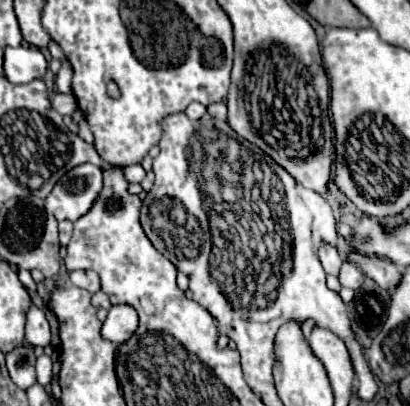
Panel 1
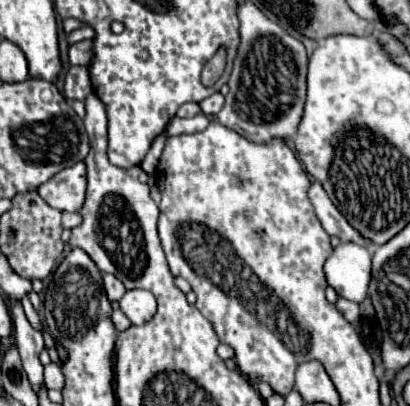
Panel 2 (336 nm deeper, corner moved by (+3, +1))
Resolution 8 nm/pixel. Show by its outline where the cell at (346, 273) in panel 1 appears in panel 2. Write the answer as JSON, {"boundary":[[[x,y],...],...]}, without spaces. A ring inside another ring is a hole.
{"boundary":[[[341,242],[325,262],[329,286],[347,300],[363,302],[371,280],[371,252],[353,242]]]}

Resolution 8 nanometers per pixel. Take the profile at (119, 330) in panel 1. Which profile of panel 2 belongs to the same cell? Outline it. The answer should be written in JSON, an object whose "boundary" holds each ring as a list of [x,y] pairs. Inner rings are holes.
{"boundary":[[[129,290],[119,300],[119,308],[131,320],[131,324],[141,326],[153,318],[157,310],[157,302],[155,296],[147,290]]]}

